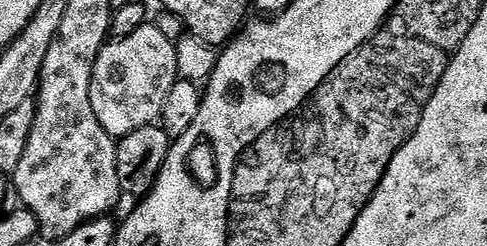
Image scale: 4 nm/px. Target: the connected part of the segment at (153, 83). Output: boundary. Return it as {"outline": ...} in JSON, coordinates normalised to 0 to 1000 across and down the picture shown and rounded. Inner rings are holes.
{"outline":[[[300,93],[281,110],[269,142],[222,163],[211,203],[199,224],[199,256],[191,272],[191,321],[183,354],[183,419],[191,419],[191,455],[199,488],[224,549],[238,565],[265,549],[300,508],[320,504],[333,480],[339,435],[339,386],[355,358],[355,337],[370,325],[363,280],[361,171],[339,159],[316,93]]]}

